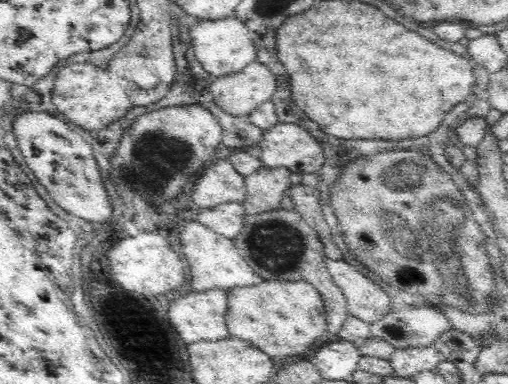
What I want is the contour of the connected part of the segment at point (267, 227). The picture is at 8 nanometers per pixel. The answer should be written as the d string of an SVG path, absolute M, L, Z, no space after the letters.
M281 208L254 215L245 213L242 230L233 241L244 260L260 278L284 280L287 271L296 270L298 274L302 274L301 280L306 280L318 290L318 294L322 296L322 302L324 302L324 310L328 316L328 328L332 328L332 334L324 330L324 334L314 340L310 350L319 350L324 343L327 343L327 340L328 342L342 340L339 330L350 315L347 310L346 297L343 296L342 289L338 288L324 264L326 256L322 243L318 240L318 235L306 226L298 213Z

